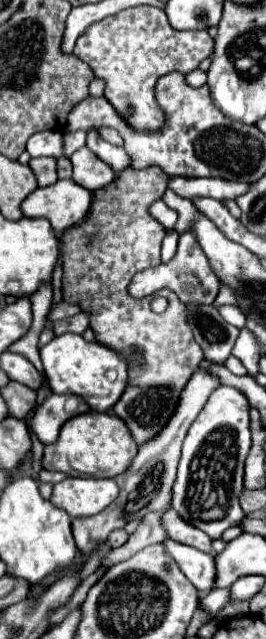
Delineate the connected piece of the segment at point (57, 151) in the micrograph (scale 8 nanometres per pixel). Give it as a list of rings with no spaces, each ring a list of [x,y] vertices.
[[[41,131],[29,137],[27,141],[27,153],[31,157],[63,157],[63,135],[61,131]]]

